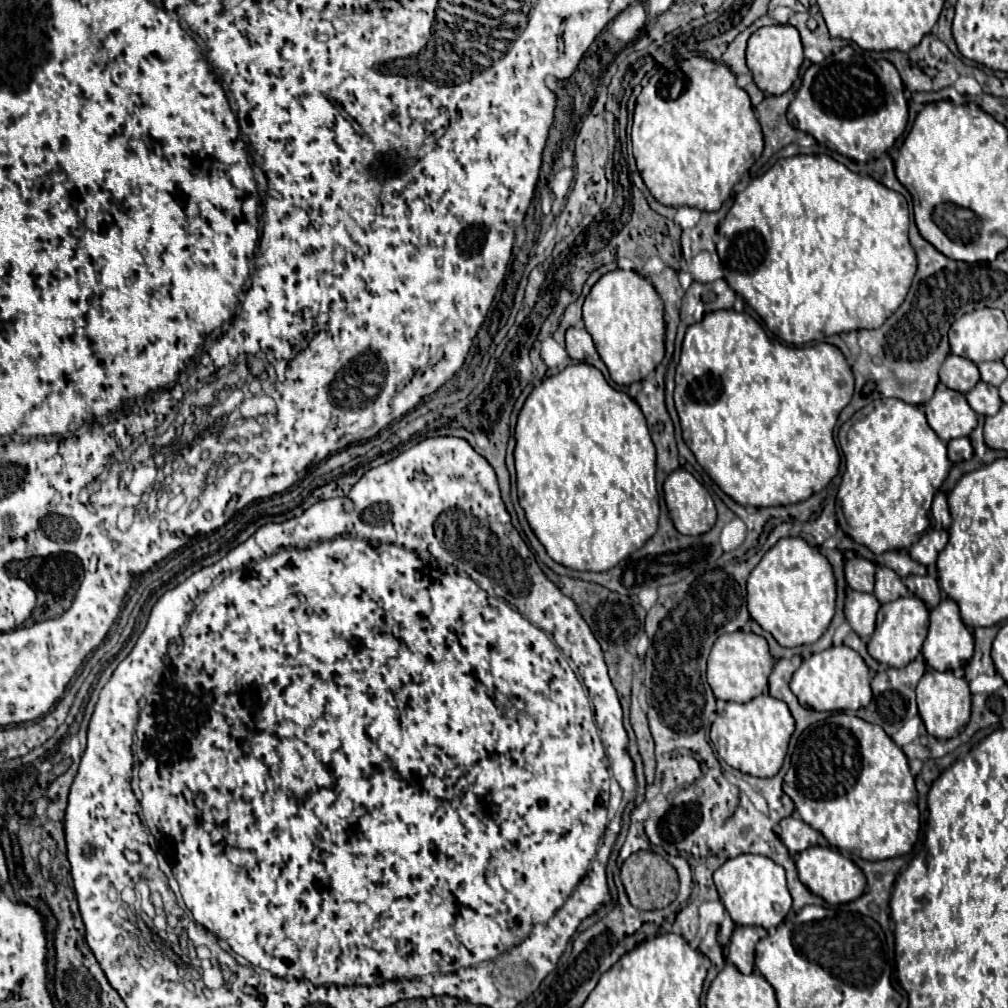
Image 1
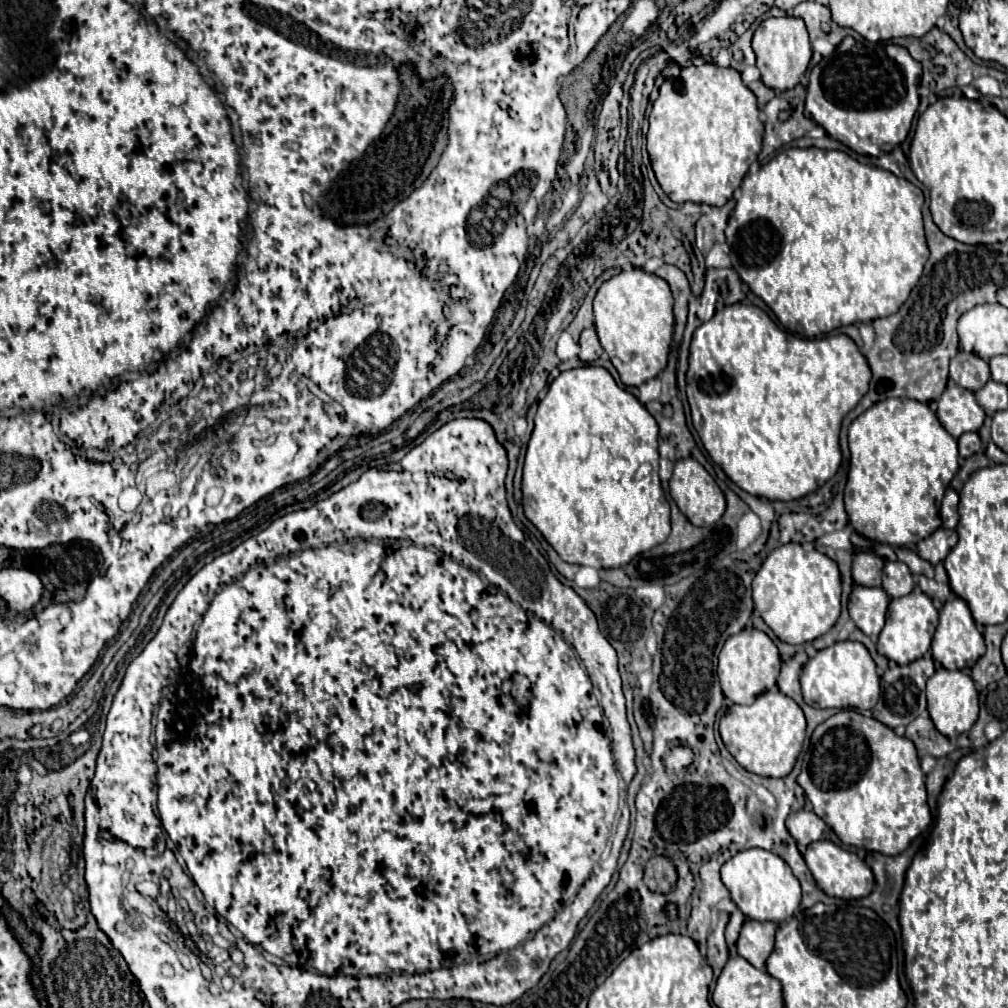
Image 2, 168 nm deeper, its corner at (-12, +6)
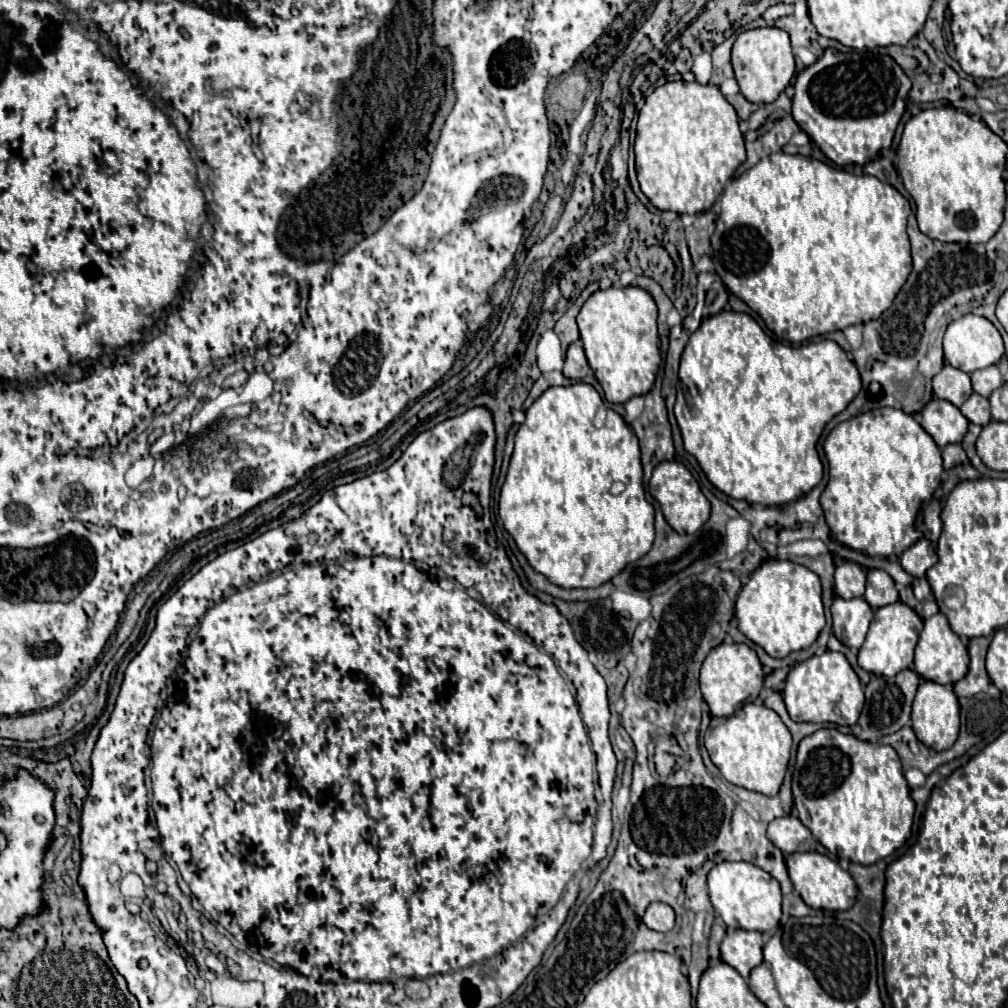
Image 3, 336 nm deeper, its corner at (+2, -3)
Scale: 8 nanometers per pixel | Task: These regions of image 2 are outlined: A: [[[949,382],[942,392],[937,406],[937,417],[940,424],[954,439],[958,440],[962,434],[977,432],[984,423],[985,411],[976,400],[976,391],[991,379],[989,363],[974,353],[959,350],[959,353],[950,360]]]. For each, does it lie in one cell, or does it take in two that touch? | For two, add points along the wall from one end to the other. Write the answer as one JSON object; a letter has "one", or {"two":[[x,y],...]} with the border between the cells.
{"A":{"two":[[950,379],[962,386],[974,394]]}}

